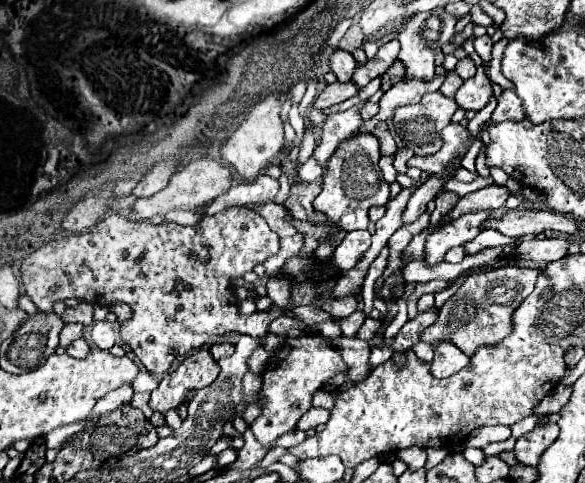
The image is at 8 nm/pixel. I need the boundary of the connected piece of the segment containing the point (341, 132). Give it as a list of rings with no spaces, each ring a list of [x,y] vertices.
[[[359,106],[355,108],[349,108],[347,112],[337,112],[337,114],[331,114],[323,128],[321,128],[321,140],[313,152],[315,160],[323,166],[329,162],[331,154],[337,150],[337,146],[347,140],[347,136],[351,136],[353,132],[359,130],[359,126],[363,124],[363,120],[359,118]]]

